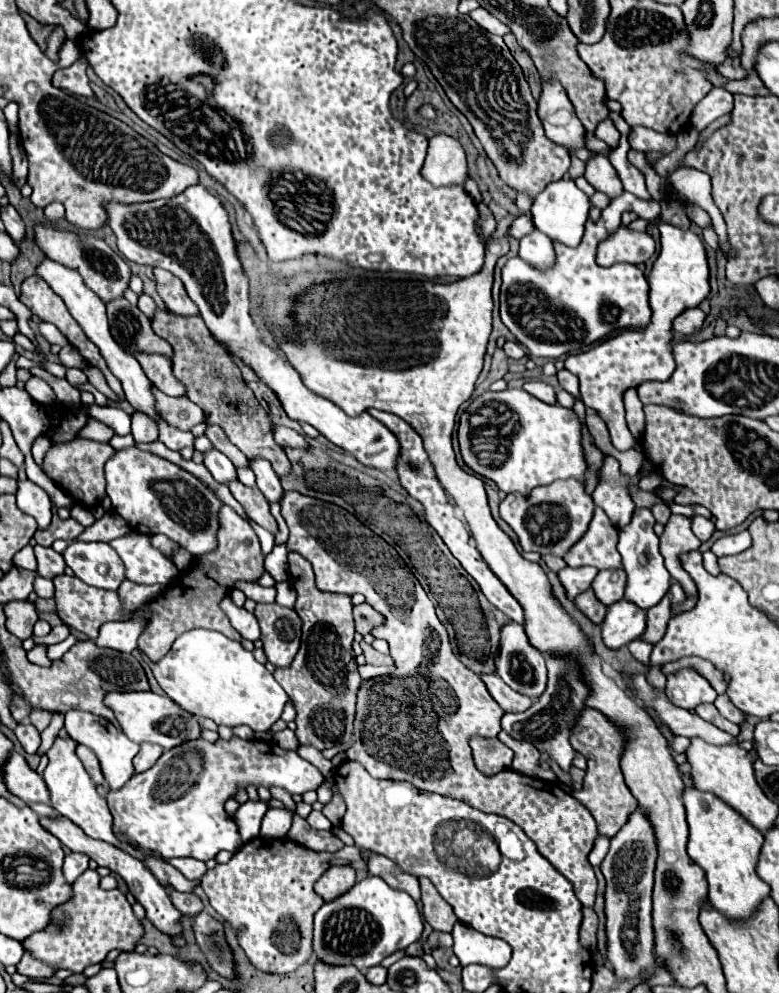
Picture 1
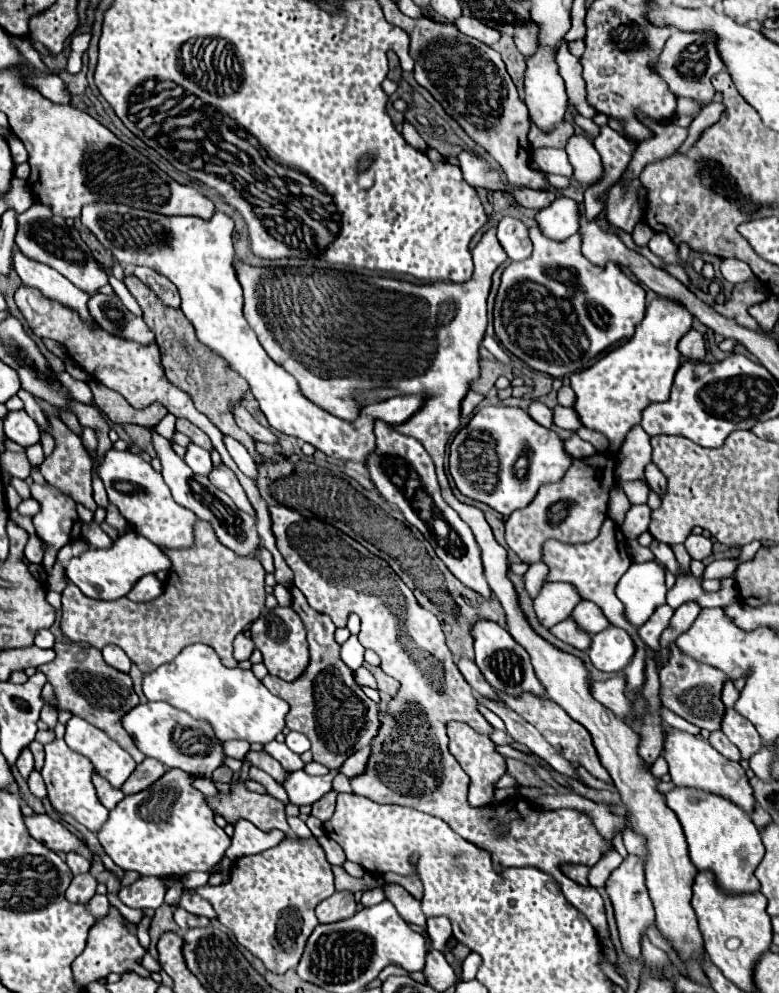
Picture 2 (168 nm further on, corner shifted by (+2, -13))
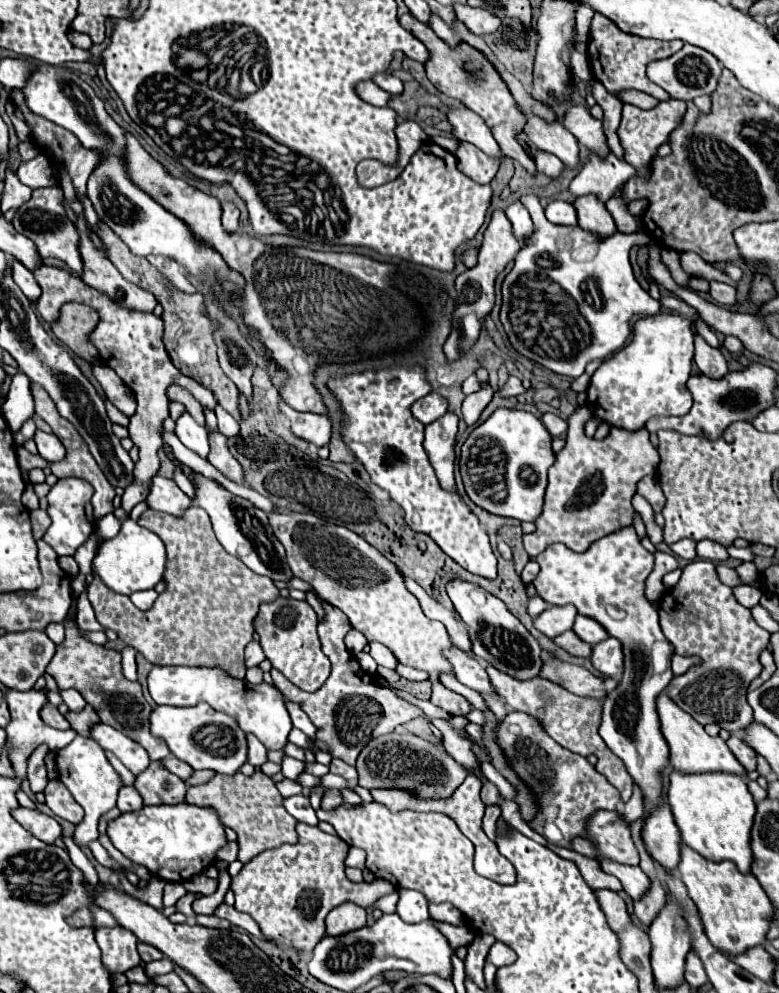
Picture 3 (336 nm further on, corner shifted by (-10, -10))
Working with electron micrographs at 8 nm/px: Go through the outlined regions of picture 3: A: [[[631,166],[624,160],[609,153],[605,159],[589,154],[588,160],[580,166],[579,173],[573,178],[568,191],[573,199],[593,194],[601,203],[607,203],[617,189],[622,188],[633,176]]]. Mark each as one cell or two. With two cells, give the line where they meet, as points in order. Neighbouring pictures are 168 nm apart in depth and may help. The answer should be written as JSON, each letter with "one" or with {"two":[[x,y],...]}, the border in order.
{"A":"one"}

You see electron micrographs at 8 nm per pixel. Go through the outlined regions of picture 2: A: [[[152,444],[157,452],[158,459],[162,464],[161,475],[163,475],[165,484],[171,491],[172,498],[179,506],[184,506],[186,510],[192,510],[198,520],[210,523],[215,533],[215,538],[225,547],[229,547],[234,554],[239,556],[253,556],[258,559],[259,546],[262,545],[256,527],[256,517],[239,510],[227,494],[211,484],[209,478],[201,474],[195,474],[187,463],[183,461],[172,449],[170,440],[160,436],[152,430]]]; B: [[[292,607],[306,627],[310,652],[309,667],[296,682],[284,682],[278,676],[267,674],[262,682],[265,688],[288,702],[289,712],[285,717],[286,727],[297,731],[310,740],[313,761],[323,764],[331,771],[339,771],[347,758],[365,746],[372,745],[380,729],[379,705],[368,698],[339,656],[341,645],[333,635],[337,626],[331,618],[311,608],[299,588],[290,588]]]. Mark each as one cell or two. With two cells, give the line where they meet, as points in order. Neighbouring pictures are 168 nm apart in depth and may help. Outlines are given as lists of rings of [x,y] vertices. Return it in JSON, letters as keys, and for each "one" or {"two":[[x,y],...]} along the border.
{"A":"one","B":"one"}

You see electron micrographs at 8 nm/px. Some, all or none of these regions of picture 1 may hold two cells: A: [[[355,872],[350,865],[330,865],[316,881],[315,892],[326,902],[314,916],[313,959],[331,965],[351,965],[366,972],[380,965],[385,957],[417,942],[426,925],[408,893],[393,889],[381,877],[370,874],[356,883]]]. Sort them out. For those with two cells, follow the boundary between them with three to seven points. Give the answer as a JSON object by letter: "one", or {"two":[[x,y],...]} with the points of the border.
{"A":{"two":[[355,882],[345,892],[326,902]]}}

